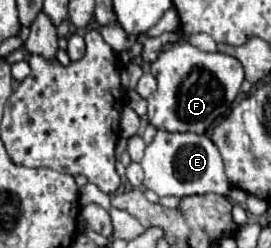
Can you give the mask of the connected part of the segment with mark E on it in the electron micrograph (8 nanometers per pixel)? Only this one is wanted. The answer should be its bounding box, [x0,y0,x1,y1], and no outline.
[141,131,231,197]

